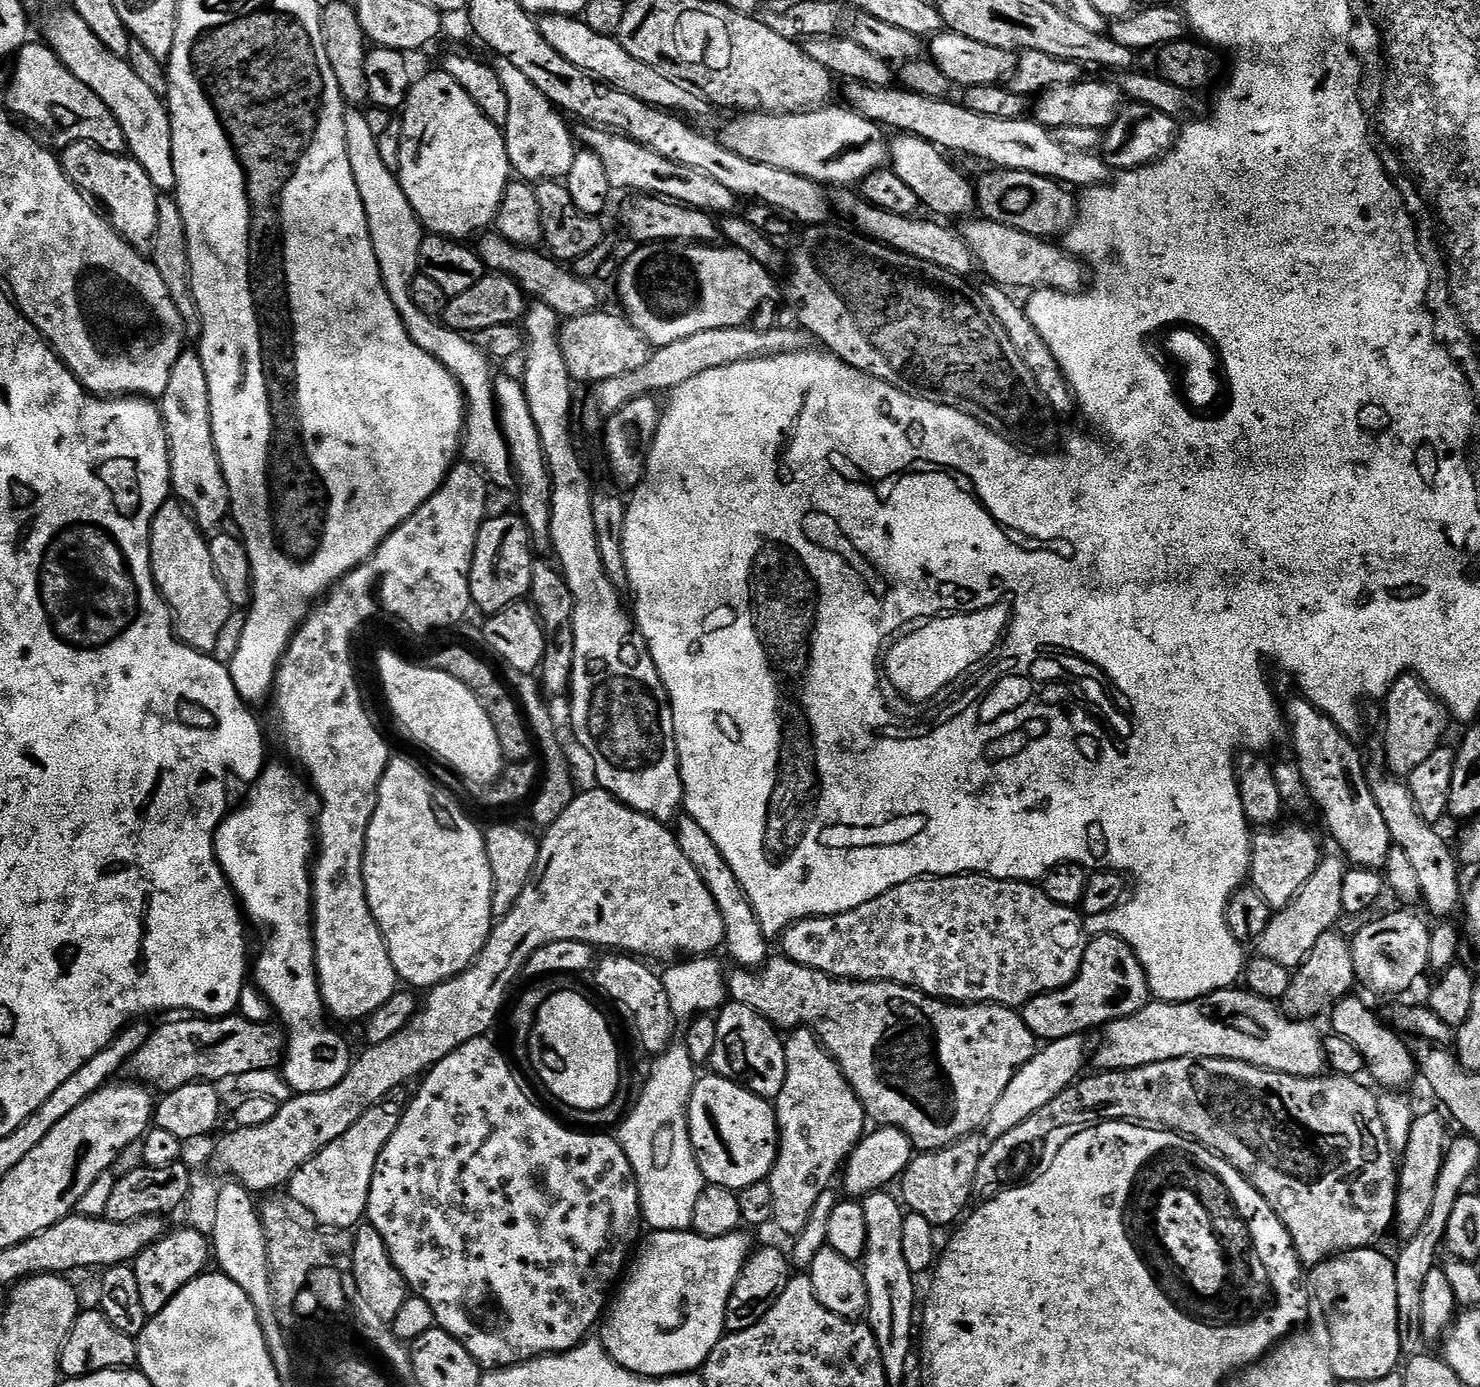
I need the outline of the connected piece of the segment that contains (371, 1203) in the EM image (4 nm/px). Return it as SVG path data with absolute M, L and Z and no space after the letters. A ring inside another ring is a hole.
M481 1038L458 1046L453 1052L446 1054L442 1062L428 1069L419 1081L421 1084L416 1097L409 1102L408 1108L406 1104L403 1109L394 1134L390 1134L390 1142L386 1142L386 1146L382 1146L382 1154L378 1154L374 1178L370 1182L366 1213L367 1223L372 1224L374 1230L382 1236L382 1242L386 1244L394 1266L408 1283L411 1295L421 1296L426 1301L434 1312L436 1327L446 1330L456 1338L484 1370L512 1368L516 1364L525 1364L527 1360L535 1360L537 1356L568 1352L583 1344L591 1333L588 1331L592 1327L593 1331L603 1317L610 1293L621 1279L626 1261L641 1235L640 1228L642 1229L640 1188L636 1185L636 1175L619 1139L587 1136L584 1132L571 1132L570 1129L563 1128L554 1117L547 1116L538 1105L532 1104L531 1098L520 1089L520 1084L508 1065L509 1057L505 1056L500 1053L499 1046L492 1038ZM468 1310L480 1310L480 1314L486 1314L482 1334L472 1328L468 1320Z

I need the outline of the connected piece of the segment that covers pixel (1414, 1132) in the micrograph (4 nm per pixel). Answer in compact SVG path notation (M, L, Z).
M1428 1112L1425 1116L1417 1115L1413 1119L1410 1142L1406 1142L1398 1160L1394 1232L1397 1232L1401 1236L1400 1240L1404 1242L1414 1238L1414 1234L1422 1227L1422 1222L1426 1221L1430 1206L1433 1205L1435 1186L1438 1184L1446 1149L1445 1117L1441 1116L1436 1112Z

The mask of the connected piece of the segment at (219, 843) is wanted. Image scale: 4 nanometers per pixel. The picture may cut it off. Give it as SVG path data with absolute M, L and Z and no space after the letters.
M269 763L251 785L248 805L229 811L216 830L216 861L236 893L243 915L264 928L264 949L254 960L255 987L272 1004L286 1029L282 1061L284 1081L293 1093L305 1096L329 1092L354 1063L344 1040L324 1025L326 1009L316 977L312 937L312 877L314 820L304 809L291 767Z

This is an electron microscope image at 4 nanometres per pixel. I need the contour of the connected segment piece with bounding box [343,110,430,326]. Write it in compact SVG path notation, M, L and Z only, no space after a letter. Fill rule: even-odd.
M345 111L343 131L345 152L349 158L350 170L354 172L358 194L362 196L362 206L366 210L370 226L370 238L374 242L374 254L378 258L382 282L390 294L390 302L394 302L405 324L409 326L428 324L430 318L422 314L422 310L418 310L418 306L414 306L410 298L410 282L416 277L420 266L422 225L402 190L397 173L388 168L386 162L382 162L382 154L378 154L376 136L370 130L370 122L366 122L364 112Z

